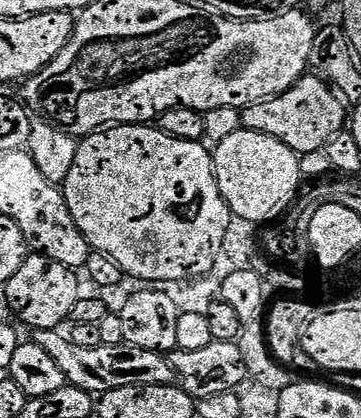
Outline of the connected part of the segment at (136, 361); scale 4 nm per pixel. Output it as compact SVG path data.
M58 329L34 331L32 339L51 354L56 365L60 365L69 386L79 387L91 393L124 389L124 385L168 385L176 379L169 358L160 351L136 349L125 345L84 349Z

